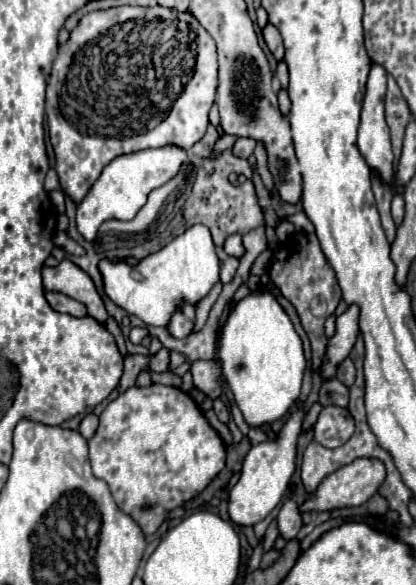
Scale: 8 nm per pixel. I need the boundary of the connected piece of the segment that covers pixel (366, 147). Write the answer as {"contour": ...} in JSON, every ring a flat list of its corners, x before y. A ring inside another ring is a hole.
{"contour":[[372,64,370,74,368,74,368,82,366,82,366,96,362,102,362,112,360,112,360,128,358,128,358,148,362,152,362,156,366,158,368,166,372,170,380,170,380,174,384,174,384,178,388,178,388,184,392,186,392,146,390,146,390,134,388,134,388,126,384,120,384,94,386,94,386,70,380,64]]}

